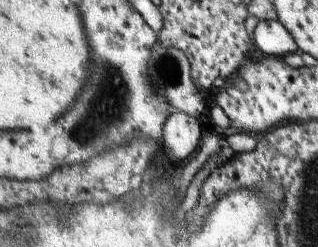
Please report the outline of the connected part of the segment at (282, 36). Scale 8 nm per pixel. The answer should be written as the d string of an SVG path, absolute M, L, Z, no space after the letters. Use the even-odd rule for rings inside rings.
M260 20L252 37L255 49L269 56L284 58L288 54L300 53L292 34L278 20Z

